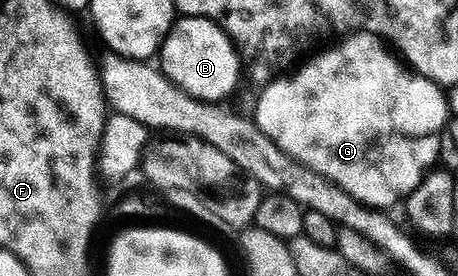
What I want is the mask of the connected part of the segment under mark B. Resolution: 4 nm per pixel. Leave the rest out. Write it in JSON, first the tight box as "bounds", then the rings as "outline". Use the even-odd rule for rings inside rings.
{"bounds":[160,16,240,103],"outline":[[[182,16],[171,26],[162,42],[160,69],[174,82],[202,102],[221,103],[238,86],[240,55],[218,24],[201,16]]]}

